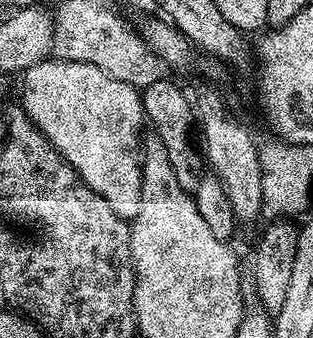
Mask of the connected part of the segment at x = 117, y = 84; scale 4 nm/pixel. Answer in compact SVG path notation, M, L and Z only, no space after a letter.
M48 57L42 63L22 72L23 100L21 106L33 125L41 129L43 136L51 142L53 149L61 153L66 163L76 171L105 201L109 201L113 213L125 220L137 217L141 209L141 187L143 185L143 159L139 155L139 130L145 127L143 96L126 79L116 79L114 74L96 67L94 63L77 63L63 57Z

